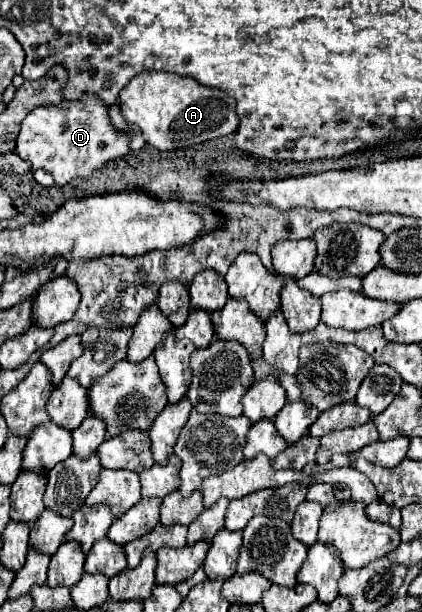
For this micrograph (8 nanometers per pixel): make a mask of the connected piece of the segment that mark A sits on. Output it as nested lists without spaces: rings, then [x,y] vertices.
[[[148,71],[132,77],[120,91],[118,105],[126,123],[136,125],[146,143],[158,151],[192,147],[230,135],[240,123],[234,111],[236,101],[224,91],[208,89],[190,77],[180,77],[174,73]]]

